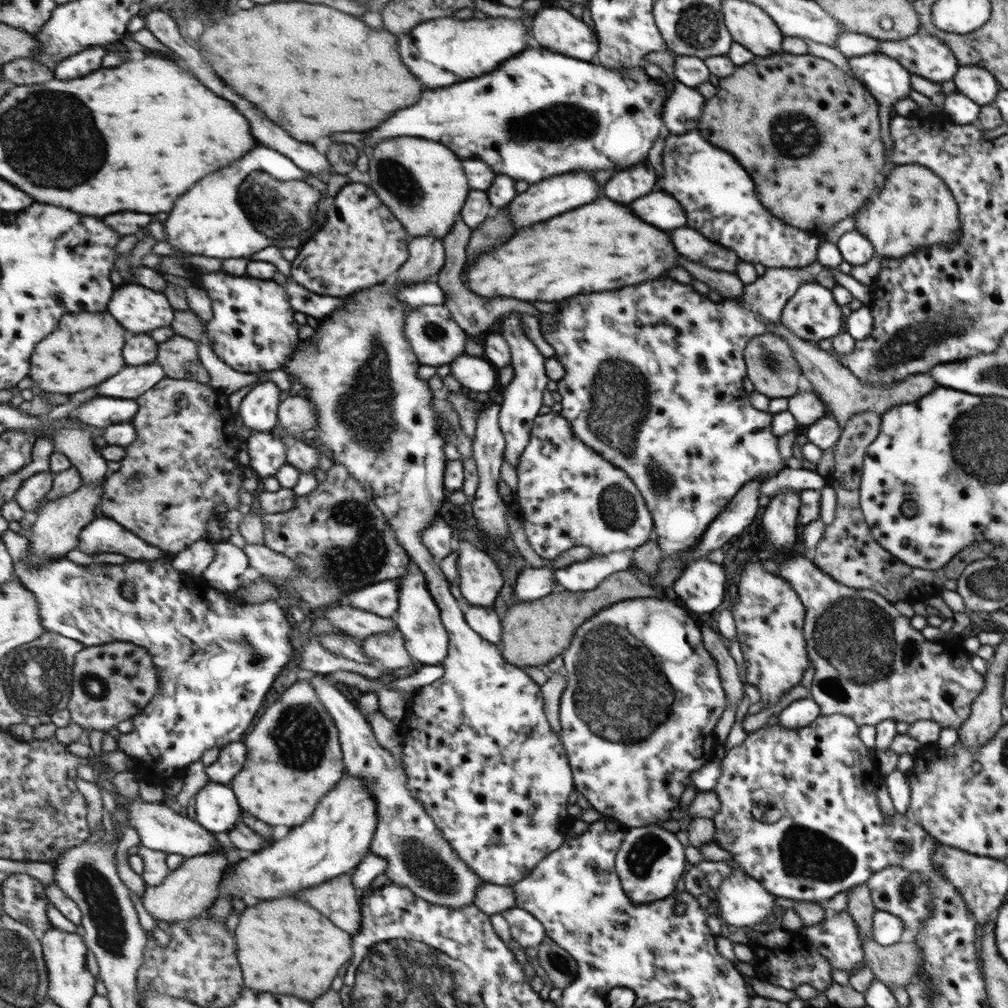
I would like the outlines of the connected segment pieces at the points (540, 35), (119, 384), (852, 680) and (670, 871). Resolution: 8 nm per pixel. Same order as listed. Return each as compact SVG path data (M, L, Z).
M553 5L539 9L533 16L535 18L532 18L530 28L533 45L541 46L549 50L549 52L563 54L563 56L579 61L589 62L595 60L595 54L598 50L596 30L587 27L581 21L581 18L575 18L569 14L568 10Z
M160 364L127 366L123 368L123 372L103 382L99 386L99 392L103 396L115 396L115 398L139 398L165 377L166 372Z
M801 553L791 554L781 559L776 559L779 565L779 577L783 577L798 593L799 600L805 608L805 619L802 622L802 632L806 639L806 653L810 656L811 664L814 668L811 688L809 688L810 698L813 699L819 707L820 714L829 716L842 713L851 717L857 725L871 724L875 726L881 723L883 719L893 719L896 722L915 722L917 720L932 720L941 728L958 729L963 722L970 716L970 707L974 699L978 698L979 692L985 687L985 681L981 674L977 674L969 664L970 654L967 653L959 642L949 640L937 640L935 642L923 642L923 636L918 630L911 628L908 617L898 612L898 609L883 597L880 593L863 588L849 588L847 585L839 584L834 578L821 572L811 560L807 559Z
M657 824L628 828L618 848L617 858L614 859L618 880L626 896L634 904L639 904L651 903L673 893L676 882L687 869L683 847L674 832L667 832Z

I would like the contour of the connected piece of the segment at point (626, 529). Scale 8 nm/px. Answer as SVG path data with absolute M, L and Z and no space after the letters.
M557 412L537 416L529 430L529 441L515 466L517 484L513 501L524 518L523 533L531 548L544 560L553 560L573 546L586 547L593 555L634 551L647 543L653 531L653 515L637 486L618 466L599 458L598 453L573 437L571 427Z

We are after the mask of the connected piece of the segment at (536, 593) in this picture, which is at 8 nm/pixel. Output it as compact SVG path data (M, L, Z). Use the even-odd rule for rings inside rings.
M548 565L524 568L520 574L517 575L513 594L519 601L532 601L537 600L539 597L548 595L555 589L554 579L555 567Z

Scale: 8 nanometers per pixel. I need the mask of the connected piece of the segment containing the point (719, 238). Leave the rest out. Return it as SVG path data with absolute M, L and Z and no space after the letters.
M696 128L682 135L664 133L663 142L661 152L663 172L661 172L661 178L657 178L657 182L661 190L671 192L671 196L679 200L678 204L683 204L683 208L687 208L687 227L693 228L707 240L735 251L739 260L749 265L759 263L765 268L795 268L807 266L817 259L820 239L814 234L779 220L761 205L754 191L753 181L730 153L711 146L710 142L703 140Z

